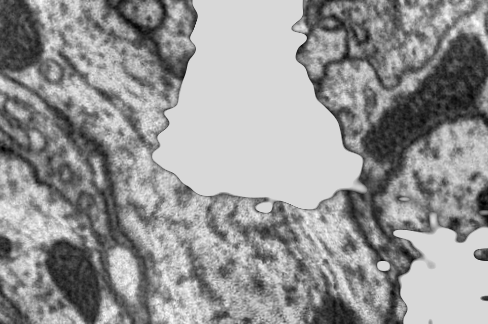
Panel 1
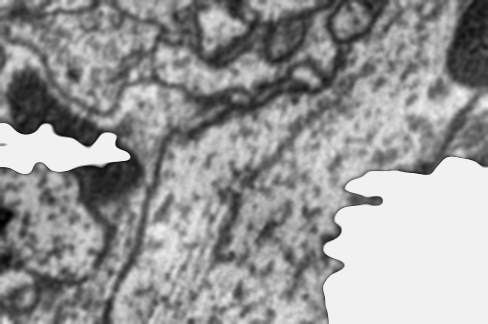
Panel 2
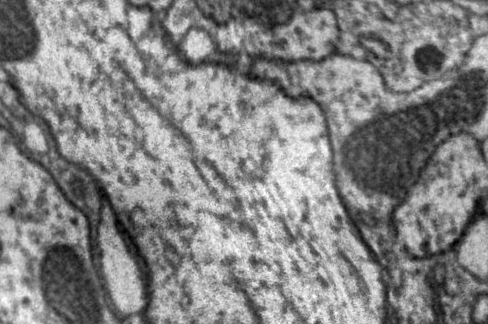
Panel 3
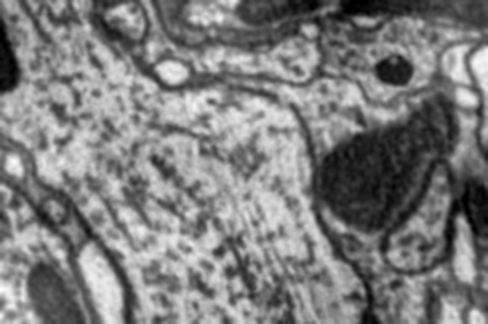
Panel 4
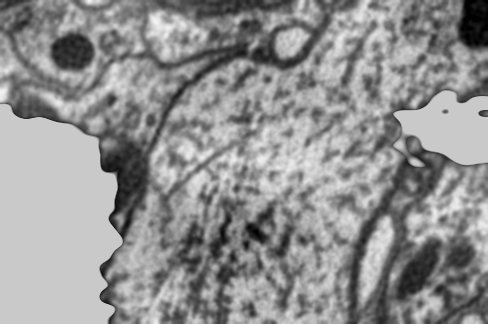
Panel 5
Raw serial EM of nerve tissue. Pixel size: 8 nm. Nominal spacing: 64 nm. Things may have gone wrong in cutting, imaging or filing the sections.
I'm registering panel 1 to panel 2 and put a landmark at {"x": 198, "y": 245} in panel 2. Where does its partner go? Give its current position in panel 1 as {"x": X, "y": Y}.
{"x": 289, "y": 216}

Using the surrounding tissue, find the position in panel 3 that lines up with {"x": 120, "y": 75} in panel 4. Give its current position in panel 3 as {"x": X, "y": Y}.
{"x": 146, "y": 42}

